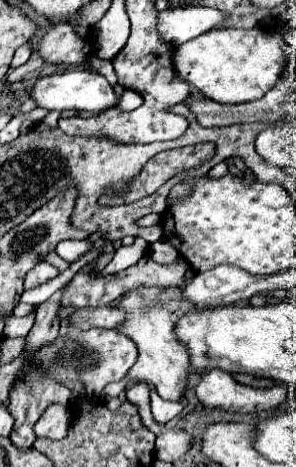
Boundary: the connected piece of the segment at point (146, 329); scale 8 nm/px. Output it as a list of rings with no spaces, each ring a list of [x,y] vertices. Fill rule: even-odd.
[[[137,288],[137,290],[131,290],[125,294],[125,300],[119,306],[127,312],[127,322],[119,328],[119,332],[129,336],[137,344],[139,358],[121,382],[109,384],[103,390],[105,400],[119,396],[119,392],[125,386],[129,386],[133,380],[143,380],[147,384],[157,386],[157,394],[163,400],[187,404],[185,382],[187,382],[189,370],[193,370],[193,368],[189,366],[189,350],[185,350],[185,346],[181,346],[181,342],[177,342],[177,334],[173,334],[173,330],[177,326],[177,318],[181,318],[181,314],[193,310],[193,304],[179,298],[179,294],[181,294],[179,288]]]

